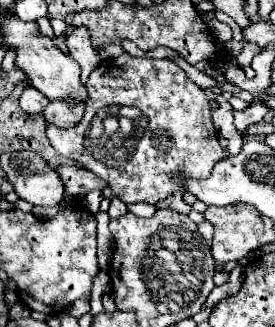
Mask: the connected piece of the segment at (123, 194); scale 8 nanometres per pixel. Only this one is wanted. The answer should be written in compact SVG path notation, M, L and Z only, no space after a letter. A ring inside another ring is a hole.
M128 53L118 59L106 59L92 71L86 89L88 99L82 121L68 129L48 123L46 137L60 155L72 157L82 167L102 177L124 203L144 201L154 205L176 191L184 191L180 183L172 181L174 173L182 171L188 177L204 179L204 175L224 157L224 149L212 125L210 105L202 89L170 59L142 59ZM110 105L138 107L146 117L148 127L144 131L134 129L132 141L94 141L90 137L92 121Z

